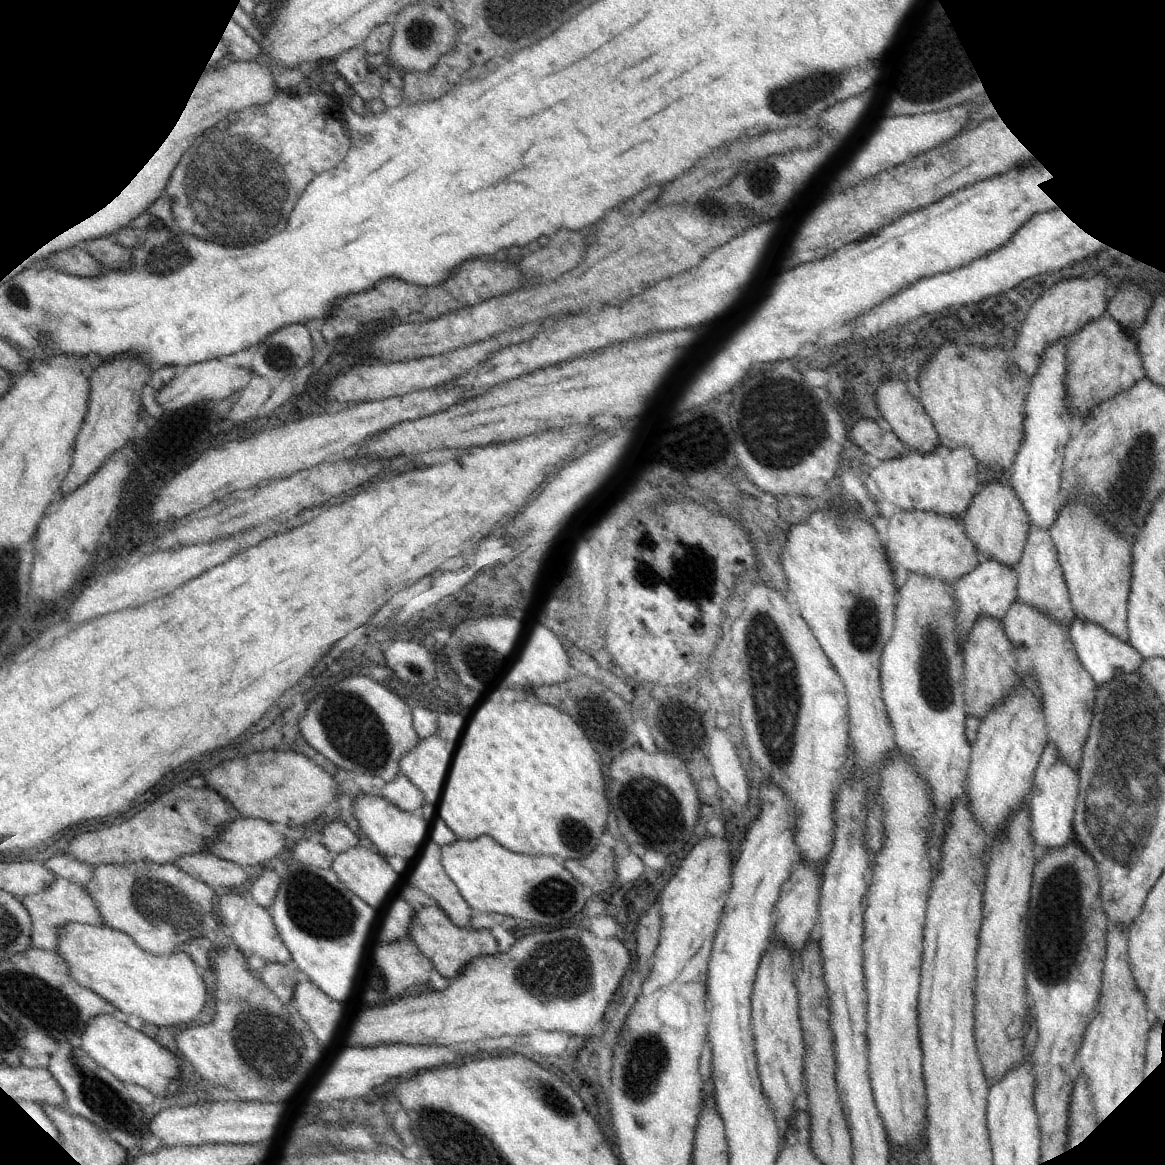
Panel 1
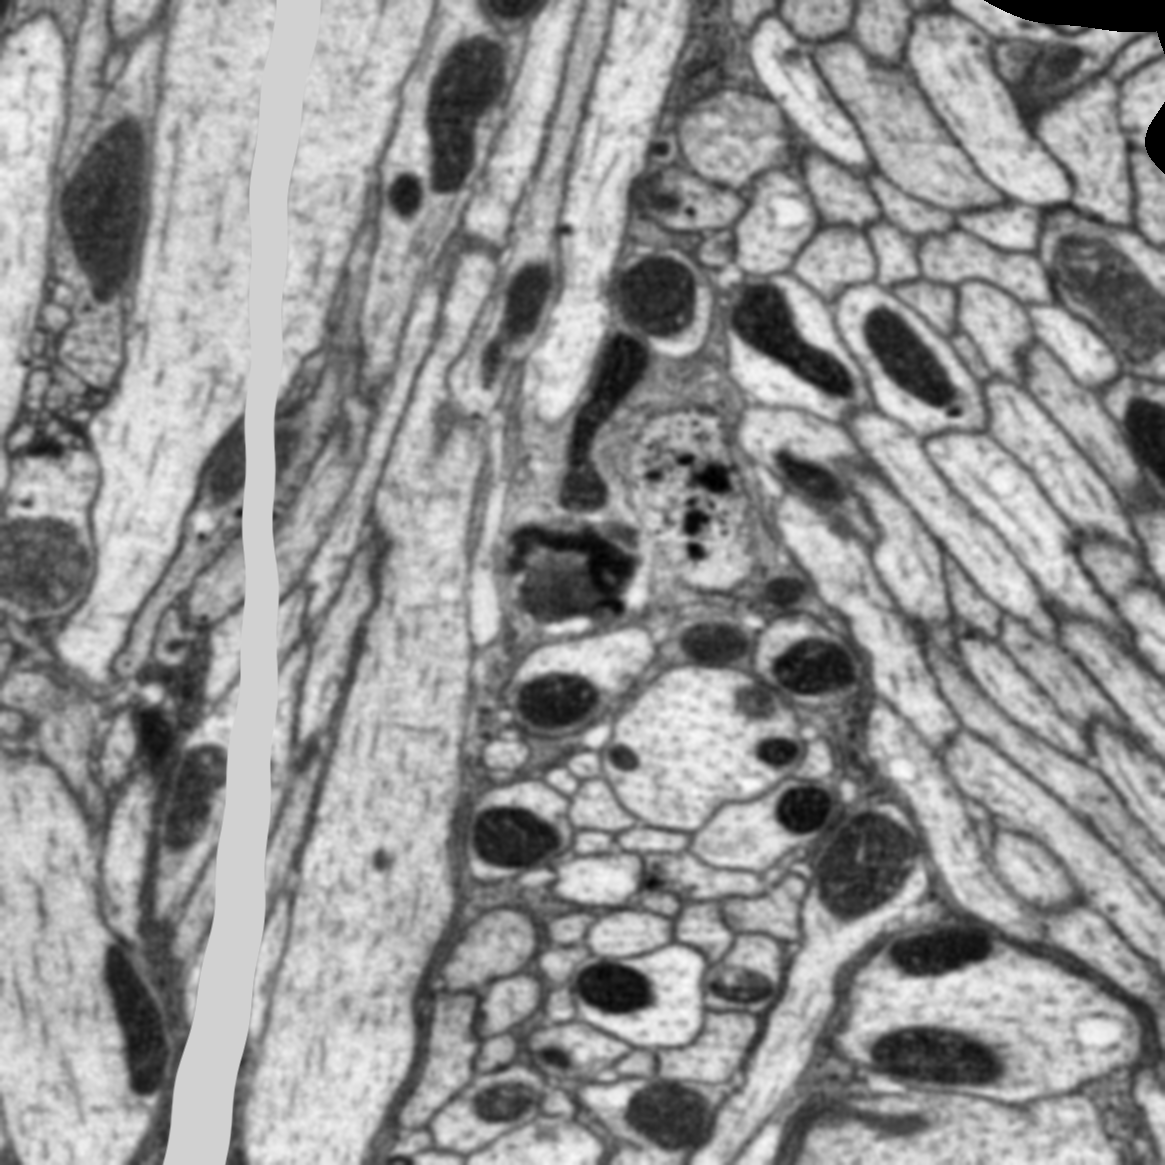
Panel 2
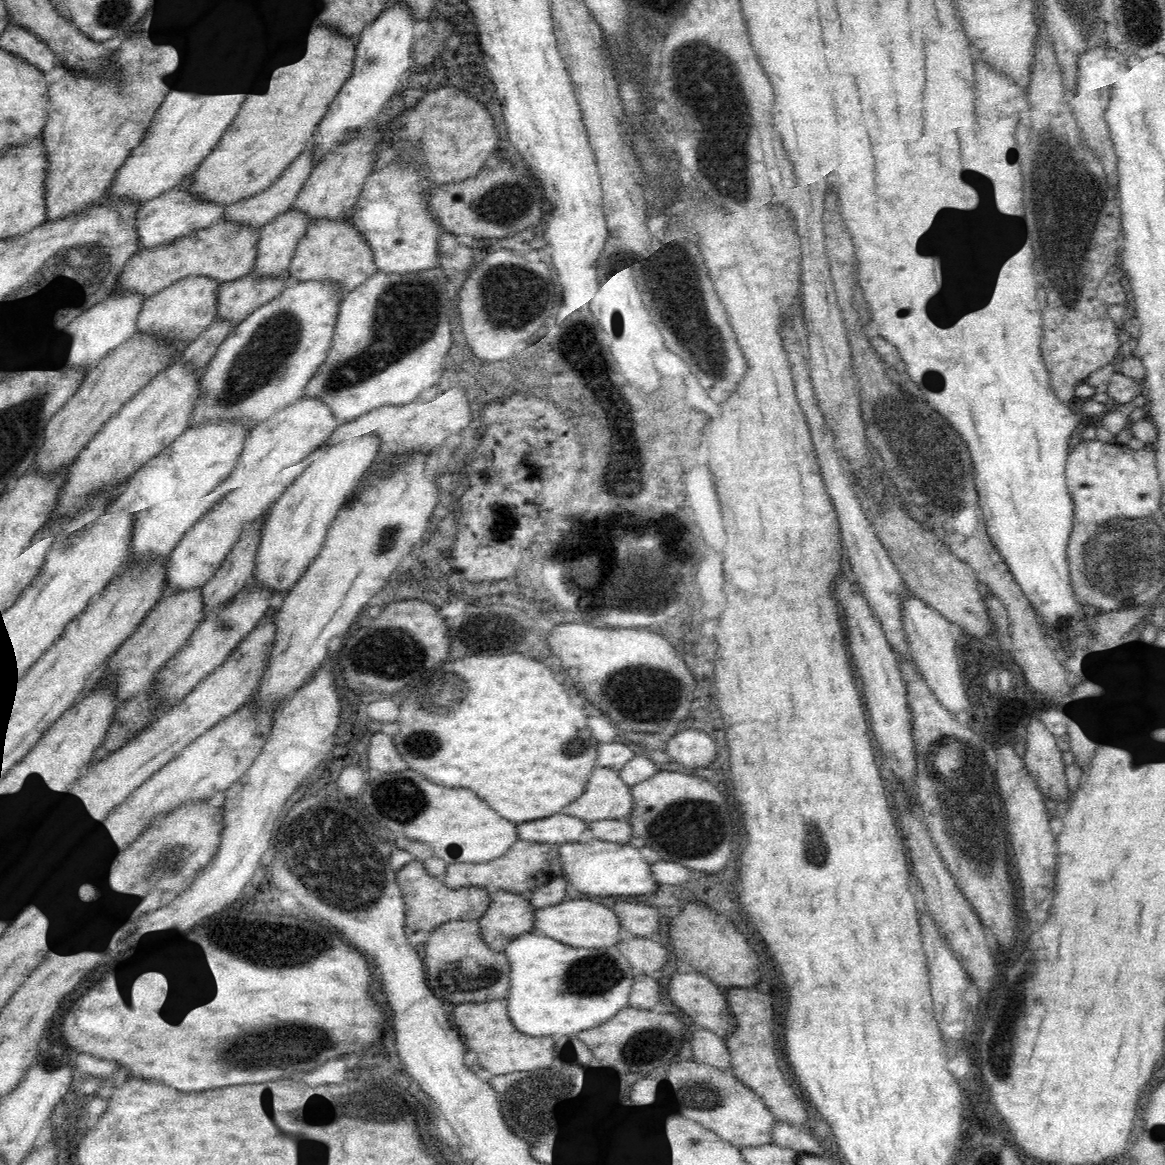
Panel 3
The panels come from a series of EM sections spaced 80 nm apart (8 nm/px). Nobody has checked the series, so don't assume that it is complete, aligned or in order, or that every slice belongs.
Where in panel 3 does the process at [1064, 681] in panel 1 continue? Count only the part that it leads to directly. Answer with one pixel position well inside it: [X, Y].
[225, 253]

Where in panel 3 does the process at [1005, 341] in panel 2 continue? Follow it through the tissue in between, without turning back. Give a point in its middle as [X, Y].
[179, 315]

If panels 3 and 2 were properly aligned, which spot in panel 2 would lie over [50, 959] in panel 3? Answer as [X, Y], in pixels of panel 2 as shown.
[1147, 968]

